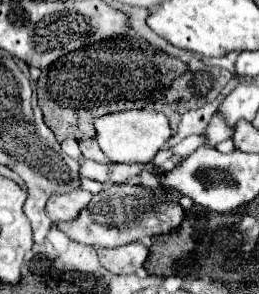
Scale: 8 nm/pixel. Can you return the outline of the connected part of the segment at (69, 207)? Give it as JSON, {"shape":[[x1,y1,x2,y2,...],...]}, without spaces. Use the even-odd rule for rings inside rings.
{"shape":[[78,188,74,192,66,192,66,194,54,194,54,198,50,198,50,202,46,204,46,210,50,214,52,222,58,220,74,220,78,216,78,212,90,202,92,194]]}

